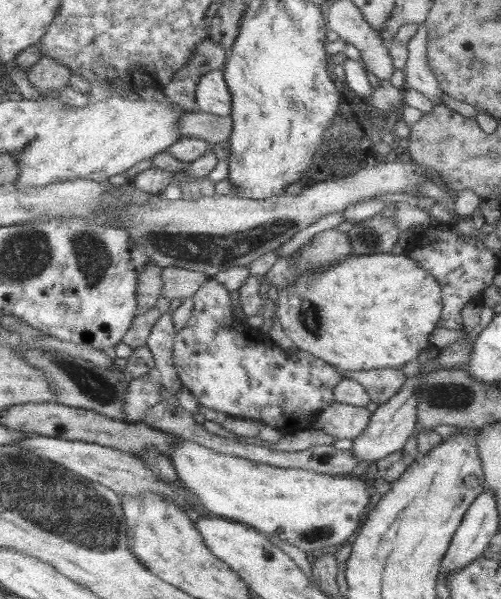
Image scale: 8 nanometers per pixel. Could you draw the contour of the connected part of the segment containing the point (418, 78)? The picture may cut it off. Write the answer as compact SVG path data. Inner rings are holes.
M421 22L417 34L408 42L408 57L403 72L411 88L424 94L434 104L444 105L442 96L445 94L427 62L426 44L429 43L427 27Z

